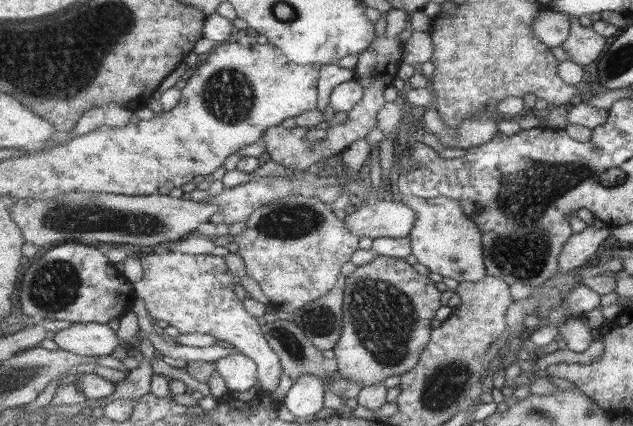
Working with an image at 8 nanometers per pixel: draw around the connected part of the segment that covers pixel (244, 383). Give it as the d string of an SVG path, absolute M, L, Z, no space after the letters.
M231 351L216 362L216 371L224 379L230 392L249 390L251 386L257 387L258 364L241 352Z

